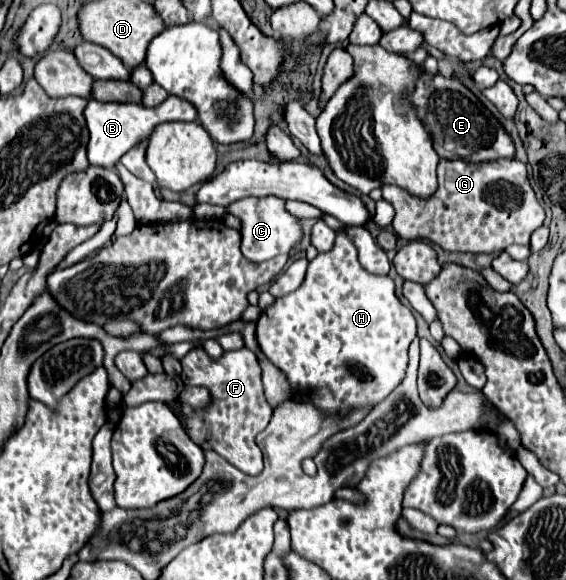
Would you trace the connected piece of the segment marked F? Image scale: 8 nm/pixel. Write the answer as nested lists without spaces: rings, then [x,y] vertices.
[[[195,348],[181,358],[183,382],[187,386],[205,386],[213,394],[213,404],[203,410],[193,410],[181,404],[187,414],[187,428],[191,440],[199,446],[215,444],[215,452],[227,458],[241,472],[259,476],[263,470],[263,454],[255,444],[255,436],[267,428],[273,408],[267,404],[261,386],[261,368],[251,350],[241,348],[233,352],[223,352],[219,360],[211,360],[203,348]]]

